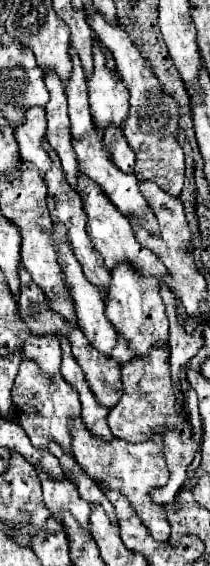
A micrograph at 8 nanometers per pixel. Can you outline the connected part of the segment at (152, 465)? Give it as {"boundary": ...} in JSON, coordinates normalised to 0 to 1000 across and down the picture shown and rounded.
{"boundary":[[[381,735],[333,742],[333,770],[343,770],[343,802],[371,813],[371,820],[419,834],[419,841],[448,845],[457,852],[495,852],[514,862],[581,869],[619,883],[657,912],[676,915],[686,929],[724,940],[724,947],[762,958],[790,958],[810,951],[810,926],[781,905],[762,901],[762,894],[714,883],[714,869],[743,862],[771,862],[810,841],[781,802],[771,802],[771,770],[733,767],[714,777],[657,781],[657,784],[619,784],[562,774],[533,774],[524,781],[505,781],[486,774],[467,777],[467,770],[448,770],[410,756]]]}

